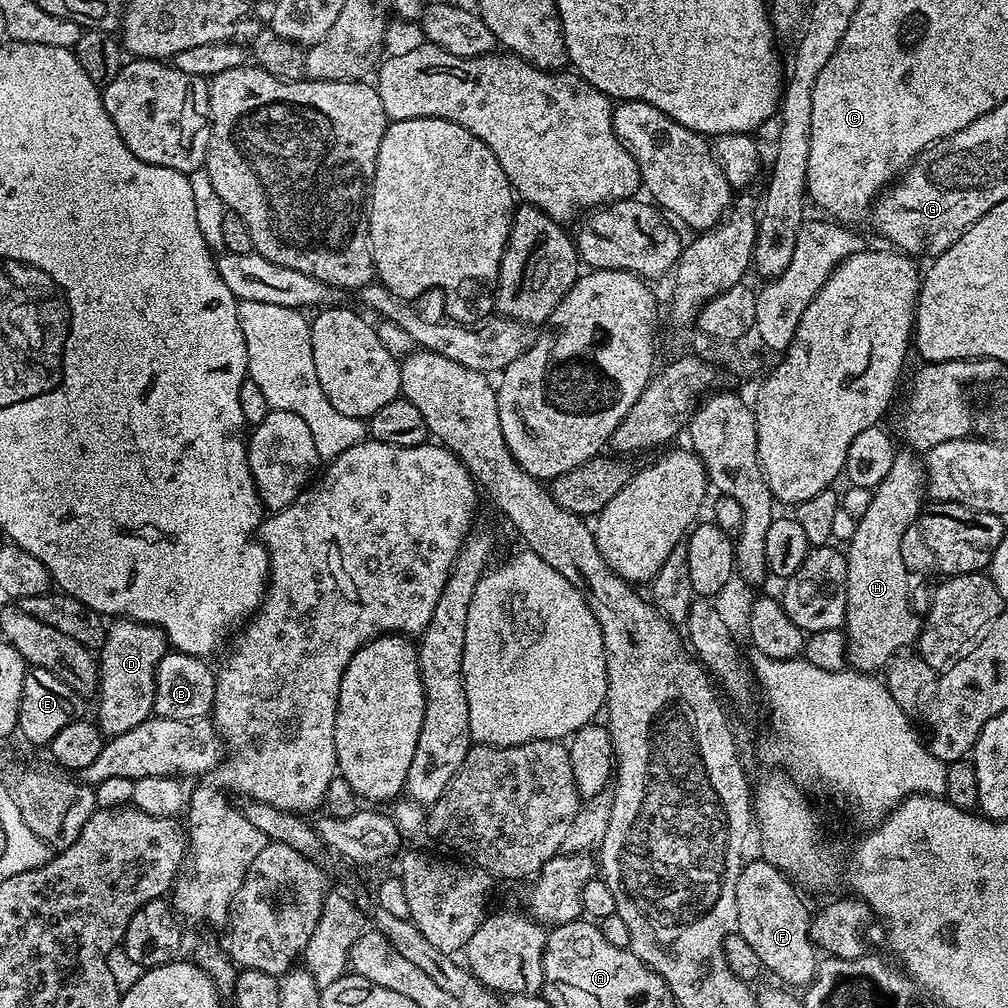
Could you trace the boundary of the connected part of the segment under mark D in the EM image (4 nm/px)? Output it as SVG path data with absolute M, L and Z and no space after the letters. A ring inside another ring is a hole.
M116 618L107 625L104 647L98 652L100 701L96 704L95 716L105 737L126 734L126 730L134 730L134 726L153 715L156 667L169 648L164 631L152 624Z

